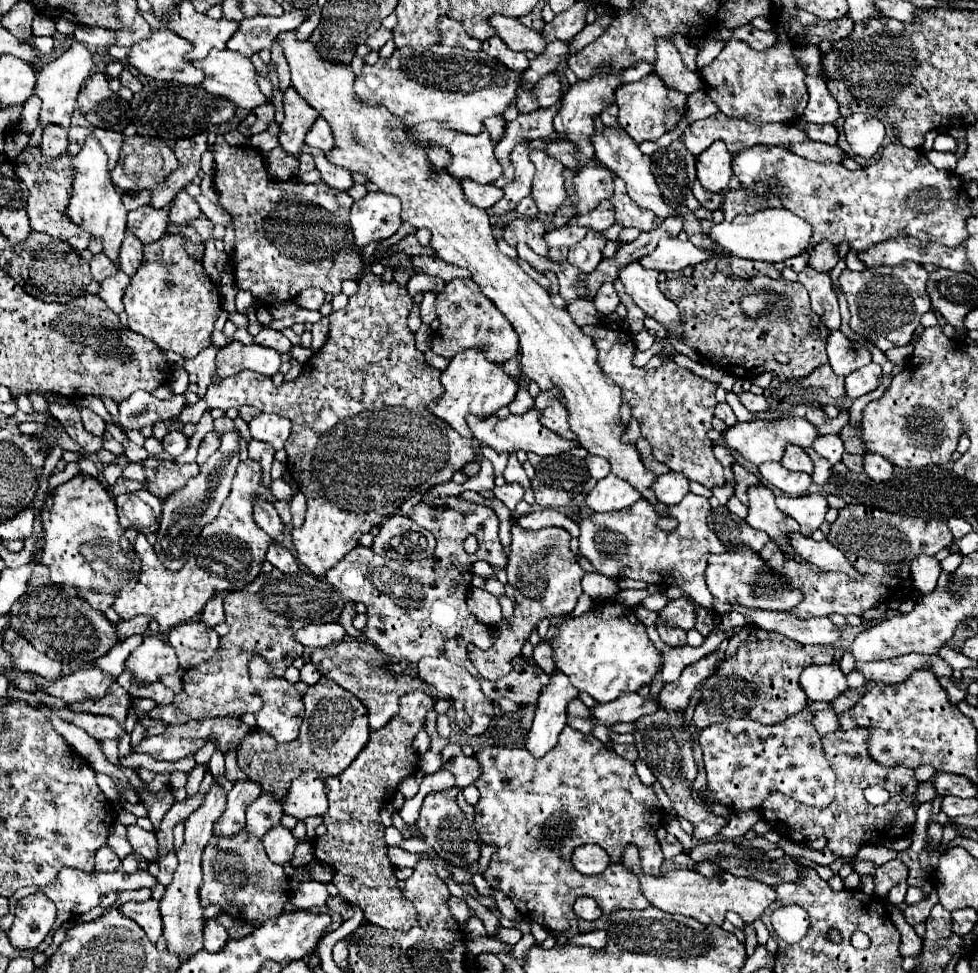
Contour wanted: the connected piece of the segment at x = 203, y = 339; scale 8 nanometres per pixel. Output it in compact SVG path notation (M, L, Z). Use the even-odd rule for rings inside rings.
M167 235L159 243L145 245L143 263L125 289L123 305L131 331L155 341L165 351L169 349L191 359L213 343L213 323L221 313L221 299L217 285L205 275L201 261L191 257L183 243L181 235Z

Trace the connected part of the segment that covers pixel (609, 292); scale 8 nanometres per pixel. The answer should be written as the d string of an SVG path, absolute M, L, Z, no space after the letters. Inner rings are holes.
M603 283L595 295L595 307L601 315L609 315L615 311L615 307L619 305L619 295L613 287L613 283Z

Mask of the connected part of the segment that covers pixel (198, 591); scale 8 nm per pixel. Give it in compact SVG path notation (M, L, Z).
M247 459L239 463L229 497L223 501L219 515L195 539L187 565L181 571L165 569L159 563L153 547L147 543L147 537L139 533L135 541L135 551L140 560L140 568L135 576L136 585L131 590L121 589L117 593L113 609L119 613L119 617L133 619L137 615L151 615L161 627L159 633L167 637L171 627L187 623L193 615L201 613L211 597L247 587L261 573L265 551L273 543L271 537L267 537L267 533L263 533L263 529L259 529L253 521L255 499L265 499L269 503L277 501L271 493L271 487L263 483L261 465Z

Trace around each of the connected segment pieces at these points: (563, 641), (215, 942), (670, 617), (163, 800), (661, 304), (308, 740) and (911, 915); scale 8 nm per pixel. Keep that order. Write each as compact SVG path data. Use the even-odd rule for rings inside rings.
M615 599L593 603L587 613L567 621L557 637L551 639L551 645L555 667L571 679L577 691L585 691L601 703L629 691L639 691L641 685L651 683L663 663L635 611L619 605Z
M207 919L207 927L203 931L205 949L209 953L219 953L223 949L223 945L227 945L227 941L229 941L227 929L221 923L217 923L217 919Z
M685 597L677 601L667 601L667 605L657 615L665 625L681 627L683 631L689 631L695 625L695 607Z
M143 783L143 789L137 791L137 795L139 795L141 803L147 807L147 817L151 819L155 831L159 831L159 823L161 823L163 815L171 809L175 799L171 795L171 787L163 787L159 793L151 793L147 787L149 785Z
M637 261L621 269L619 277L625 285L625 291L631 295L631 299L659 325L663 325L667 331L675 335L677 341L683 341L683 321L679 315L677 305L667 299L659 287L657 287L657 275L655 271L643 269Z
M321 677L321 681L303 695L303 701L305 717L297 741L277 745L277 741L267 737L261 729L253 729L247 735L247 741L243 741L243 757L237 759L239 767L249 775L249 779L259 783L263 793L271 793L277 799L285 797L291 781L303 775L307 769L317 771L321 779L343 773L367 745L371 735L365 705L337 683Z
M933 891L933 893L925 899L925 901L915 903L915 905L909 905L909 907L903 911L903 915L905 915L907 923L909 923L909 925L919 925L919 923L925 923L925 919L929 917L929 911L931 911L933 906L938 902L939 895Z

